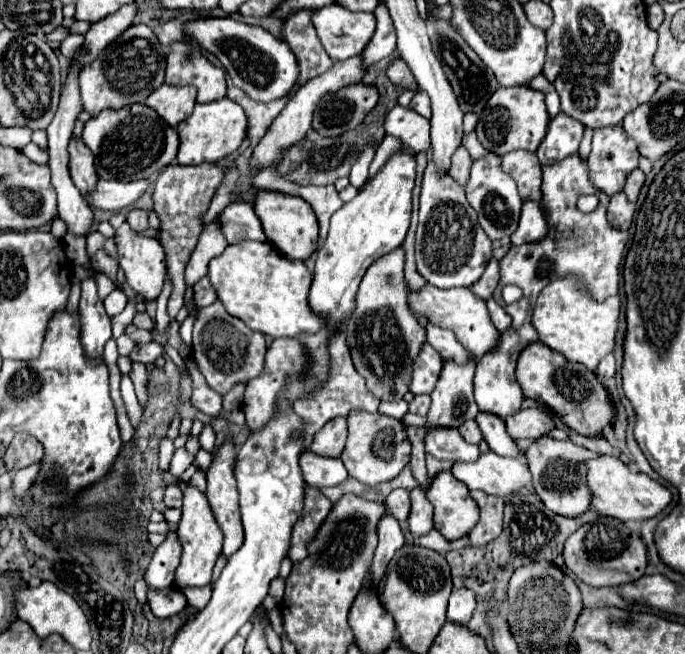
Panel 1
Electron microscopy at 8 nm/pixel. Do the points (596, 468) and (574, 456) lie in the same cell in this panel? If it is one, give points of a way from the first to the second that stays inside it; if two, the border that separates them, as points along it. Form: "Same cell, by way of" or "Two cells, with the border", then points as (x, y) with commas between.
Two cells, with the border (592, 510), (590, 504), (590, 491), (586, 484), (587, 468), (585, 465), (585, 461), (591, 460), (592, 458), (597, 458), (598, 454)

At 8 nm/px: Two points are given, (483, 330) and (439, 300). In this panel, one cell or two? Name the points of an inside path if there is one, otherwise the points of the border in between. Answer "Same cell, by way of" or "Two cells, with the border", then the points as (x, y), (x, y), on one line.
Same cell, by way of (478, 324)

